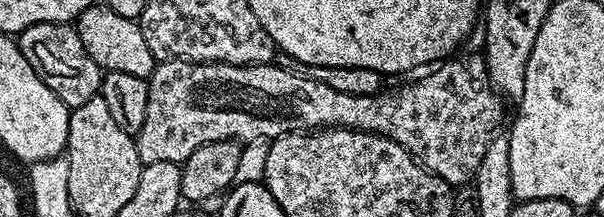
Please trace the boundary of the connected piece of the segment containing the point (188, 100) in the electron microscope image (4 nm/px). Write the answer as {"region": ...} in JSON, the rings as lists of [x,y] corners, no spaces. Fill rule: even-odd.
{"region":[[[479,53],[472,54],[469,58],[464,58],[461,62],[452,62],[456,60],[444,60],[439,63],[425,78],[417,80],[413,86],[400,86],[397,90],[385,89],[379,94],[370,96],[346,96],[346,92],[334,92],[334,88],[326,88],[326,84],[318,84],[314,80],[306,80],[302,76],[294,76],[283,65],[265,64],[262,66],[235,66],[225,62],[189,62],[187,58],[172,58],[168,62],[157,62],[156,67],[152,69],[152,75],[148,79],[148,99],[146,100],[146,120],[142,120],[142,128],[134,135],[138,156],[144,166],[158,164],[159,162],[175,162],[182,164],[202,144],[211,142],[221,142],[222,140],[235,140],[241,144],[247,142],[256,142],[259,138],[271,140],[281,138],[284,134],[295,134],[297,132],[315,132],[325,128],[343,128],[345,130],[365,130],[371,134],[381,134],[398,144],[402,144],[408,149],[413,158],[428,170],[431,174],[437,174],[443,182],[448,183],[453,188],[463,187],[471,183],[478,172],[478,164],[482,164],[482,156],[486,156],[486,148],[490,140],[501,129],[500,121],[504,118],[504,106],[501,95],[494,89],[492,82],[488,78],[487,61]]]}

